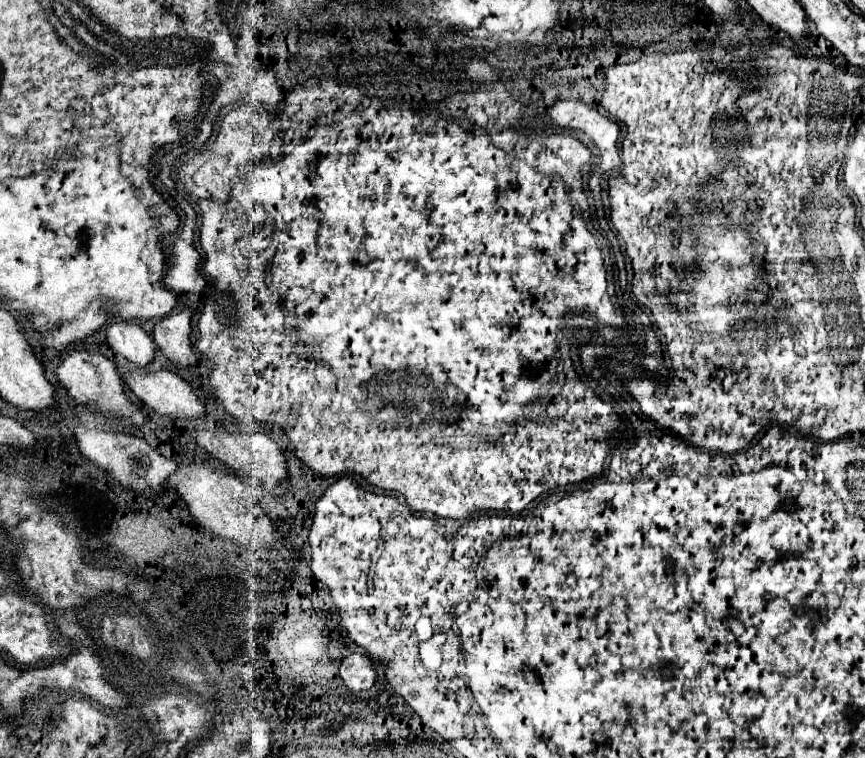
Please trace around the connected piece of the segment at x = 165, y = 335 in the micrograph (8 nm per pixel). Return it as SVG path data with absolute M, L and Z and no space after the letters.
M179 311L165 315L153 329L153 341L163 351L167 359L171 359L179 367L187 367L195 363L195 353L189 341L191 335L191 313Z

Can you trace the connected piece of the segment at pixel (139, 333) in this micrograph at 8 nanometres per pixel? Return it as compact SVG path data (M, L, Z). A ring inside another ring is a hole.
M111 321L107 323L107 341L109 345L139 367L145 367L153 359L155 343L151 337L131 321Z

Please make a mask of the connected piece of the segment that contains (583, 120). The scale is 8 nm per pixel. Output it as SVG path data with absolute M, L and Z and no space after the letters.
M557 101L551 109L551 119L561 127L583 129L595 145L601 149L601 169L617 171L621 165L617 151L619 125L609 117L601 115L597 109L583 101Z

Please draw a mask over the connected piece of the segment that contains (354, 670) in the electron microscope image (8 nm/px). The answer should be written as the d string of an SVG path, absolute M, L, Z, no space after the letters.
M351 653L343 659L343 663L339 667L339 675L351 691L371 689L373 683L377 681L377 673L373 669L371 659L367 659L365 655L359 655L359 653Z

